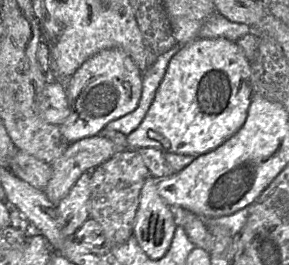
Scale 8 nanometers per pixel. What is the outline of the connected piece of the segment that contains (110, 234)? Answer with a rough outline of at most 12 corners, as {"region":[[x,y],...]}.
{"region":[[137,150],[91,171],[89,218],[112,249],[133,234],[150,172]]}

